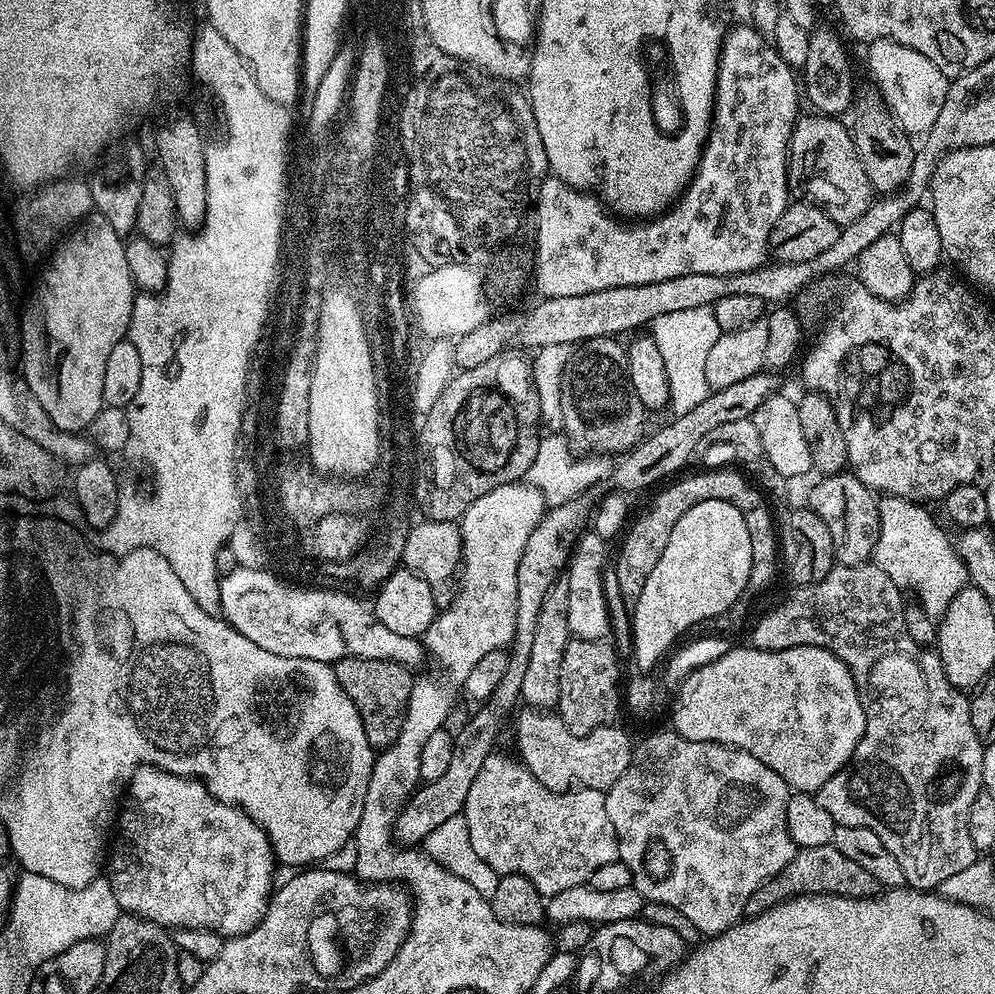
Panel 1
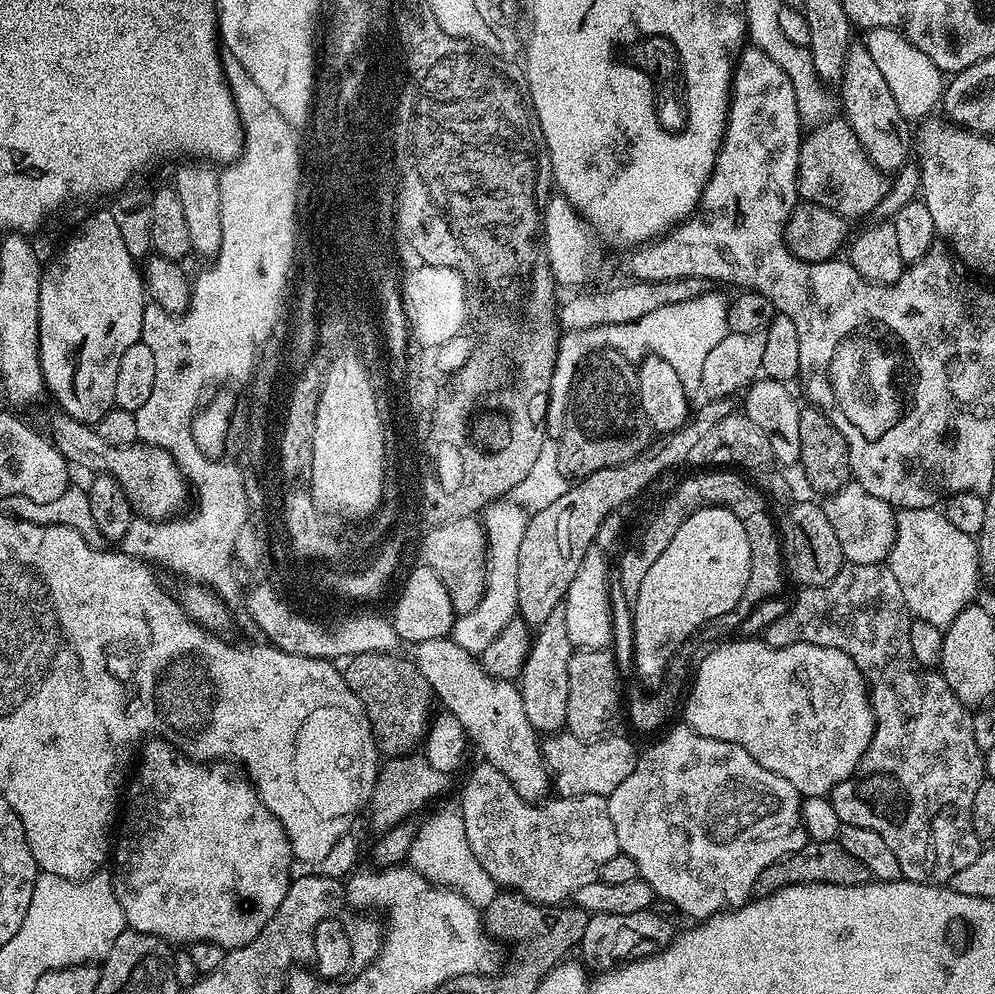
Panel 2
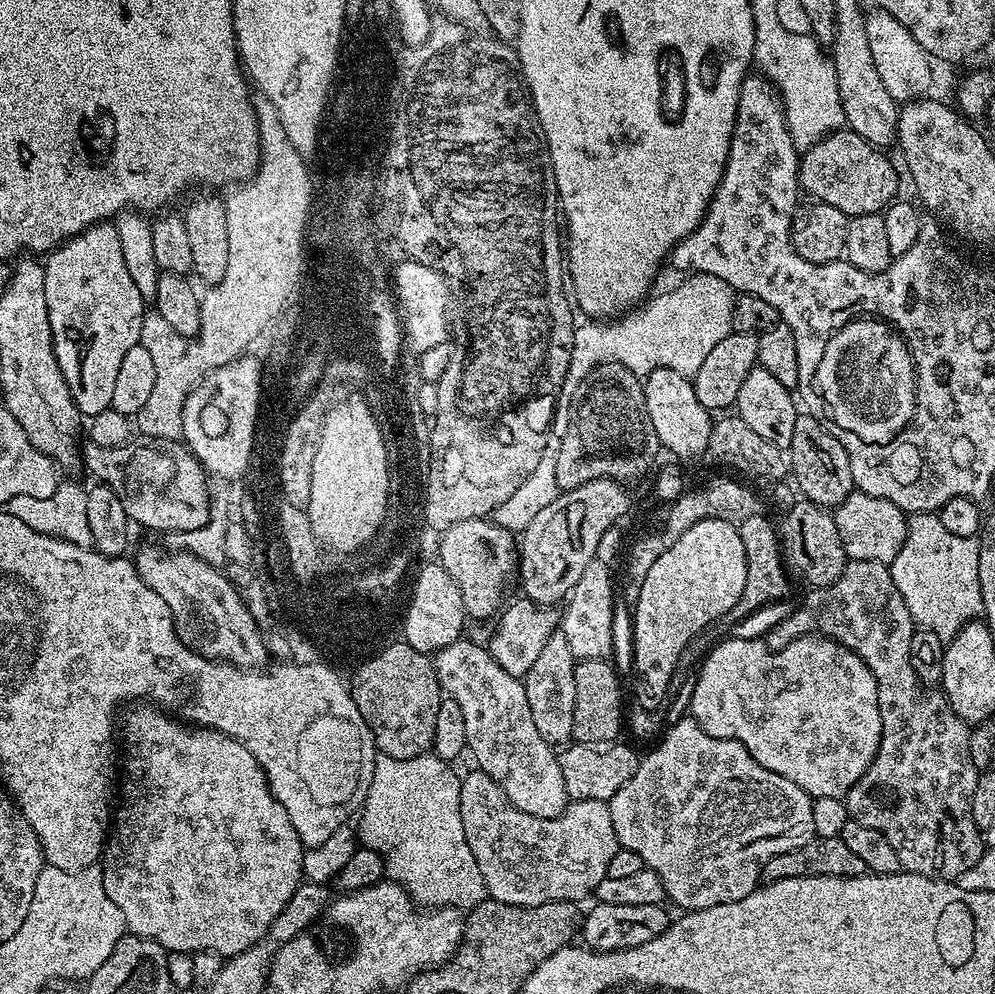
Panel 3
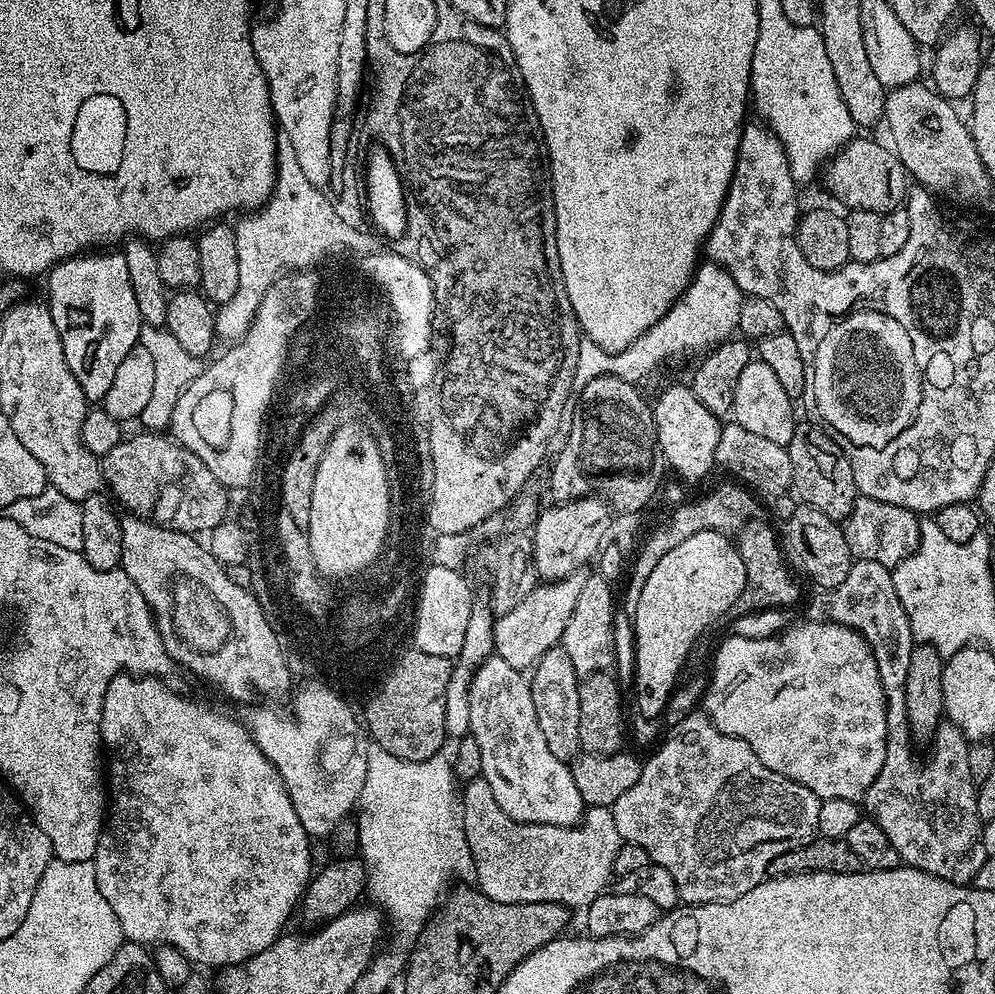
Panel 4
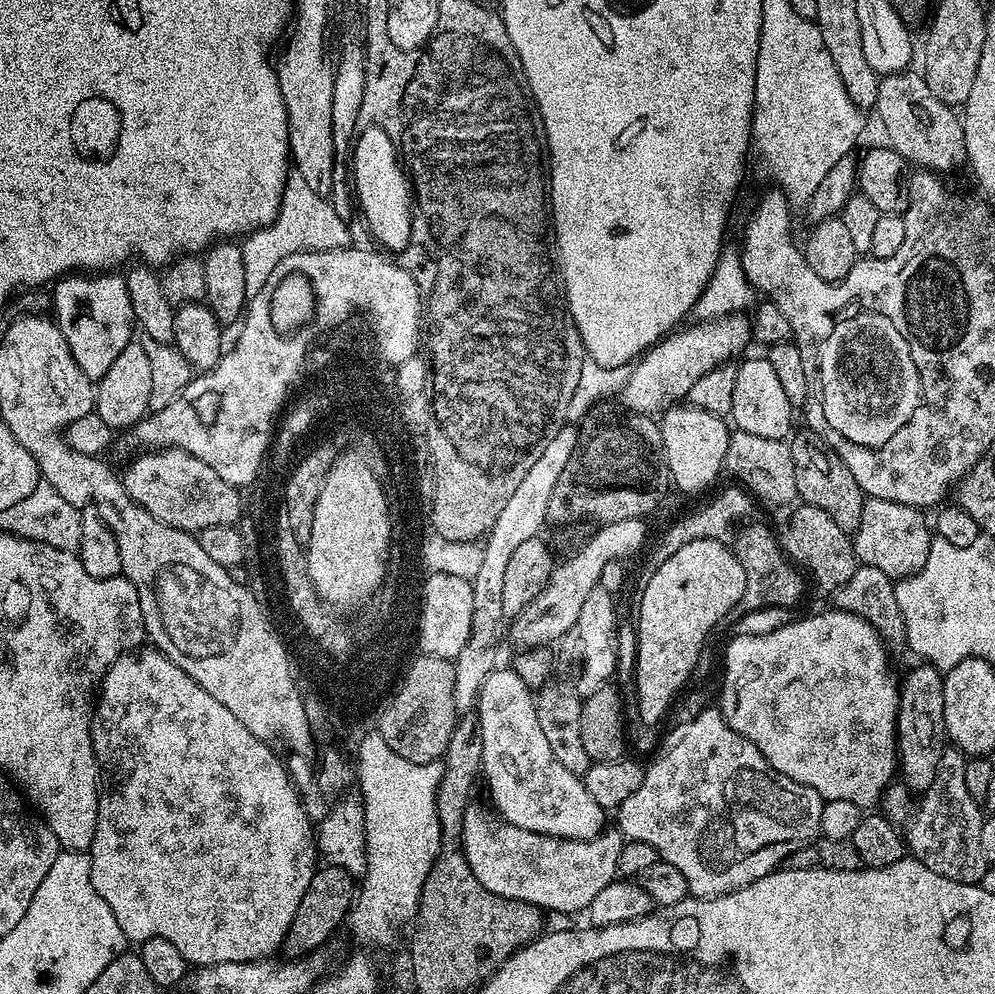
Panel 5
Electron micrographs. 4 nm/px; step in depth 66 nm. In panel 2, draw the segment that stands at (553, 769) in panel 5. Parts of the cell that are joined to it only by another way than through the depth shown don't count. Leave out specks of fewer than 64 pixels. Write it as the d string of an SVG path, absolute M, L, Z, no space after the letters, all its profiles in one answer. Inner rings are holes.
M450 638L418 642L411 652L411 659L426 678L433 697L462 722L467 739L476 743L484 755L481 757L510 778L510 786L518 790L523 800L543 801L550 792L550 777L538 733L530 726L530 718L526 718L519 687L513 681L491 676L473 653L462 650Z

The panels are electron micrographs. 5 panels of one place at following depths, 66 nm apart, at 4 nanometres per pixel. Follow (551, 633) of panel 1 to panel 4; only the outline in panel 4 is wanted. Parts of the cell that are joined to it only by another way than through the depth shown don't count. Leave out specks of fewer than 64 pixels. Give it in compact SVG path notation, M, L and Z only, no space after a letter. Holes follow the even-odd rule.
M557 646L546 654L542 654L542 658L530 672L534 714L538 714L538 727L546 738L546 746L550 746L550 754L554 754L554 758L565 762L575 760L582 752L578 738L580 682L581 677L576 675L574 666L562 646Z

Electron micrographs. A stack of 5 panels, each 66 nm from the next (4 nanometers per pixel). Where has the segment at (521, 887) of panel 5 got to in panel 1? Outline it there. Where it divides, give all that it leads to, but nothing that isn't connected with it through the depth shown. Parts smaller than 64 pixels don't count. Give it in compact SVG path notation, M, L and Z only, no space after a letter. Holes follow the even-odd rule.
M500 750L492 752L486 758L486 762L483 763L482 770L475 775L462 813L466 818L466 826L470 829L470 843L474 845L474 851L478 854L478 858L482 858L482 862L486 862L486 866L493 868L501 876L522 874L526 878L530 878L530 882L534 882L534 886L539 890L541 896L547 898L558 894L562 890L570 890L570 886L589 883L594 870L598 870L598 866L606 866L606 862L614 862L618 859L620 851L618 850L616 835L614 834L614 826L610 826L610 814L606 814L605 793L598 790L590 790L589 788L575 788L573 792L546 790L546 786L542 786L542 782L538 782L538 778L534 778L534 774L530 774L527 766L517 759L515 755L512 755L513 757L503 756L501 752Z

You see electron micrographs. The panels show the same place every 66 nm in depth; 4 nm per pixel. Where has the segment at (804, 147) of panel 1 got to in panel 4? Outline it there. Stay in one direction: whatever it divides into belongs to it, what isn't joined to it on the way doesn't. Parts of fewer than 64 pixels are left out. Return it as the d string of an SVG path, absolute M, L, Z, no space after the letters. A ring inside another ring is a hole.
M853 138L828 161L822 172L822 181L828 187L828 192L840 204L845 204L845 209L870 210L871 212L885 213L901 207L908 199L910 177L906 166L896 157L895 151L887 143L879 144L876 140L860 140Z

